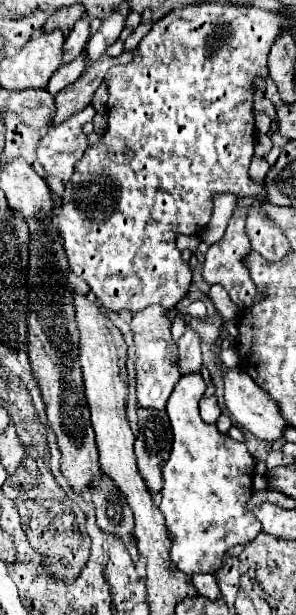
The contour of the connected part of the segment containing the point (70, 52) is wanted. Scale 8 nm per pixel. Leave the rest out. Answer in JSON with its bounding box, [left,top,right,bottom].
[64,18,90,64]

